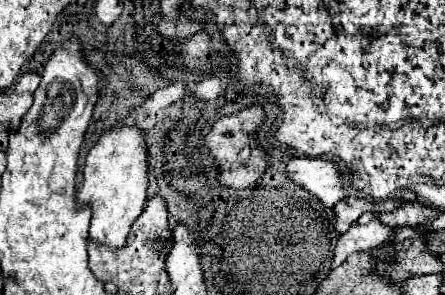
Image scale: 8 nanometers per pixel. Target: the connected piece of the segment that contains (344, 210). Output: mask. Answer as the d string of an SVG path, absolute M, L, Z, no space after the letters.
M349 196L333 206L335 212L335 230L343 234L363 212L391 212L401 204L401 200L385 200L385 202L367 202L363 198Z

